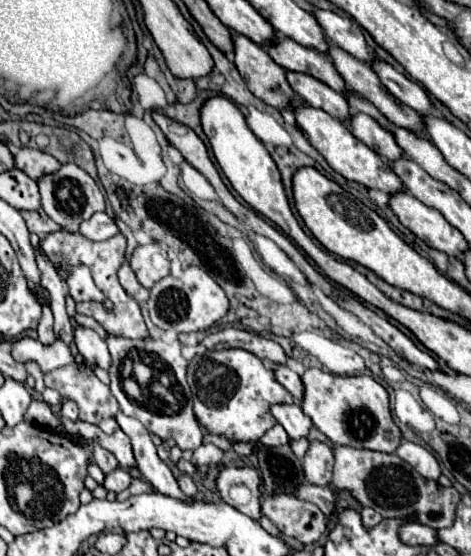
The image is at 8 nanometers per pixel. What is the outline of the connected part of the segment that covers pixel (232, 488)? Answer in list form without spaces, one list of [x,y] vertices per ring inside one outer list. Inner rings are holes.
[[[223,467],[217,475],[217,491],[221,495],[221,501],[255,521],[261,519],[259,485],[261,479],[251,467]]]

